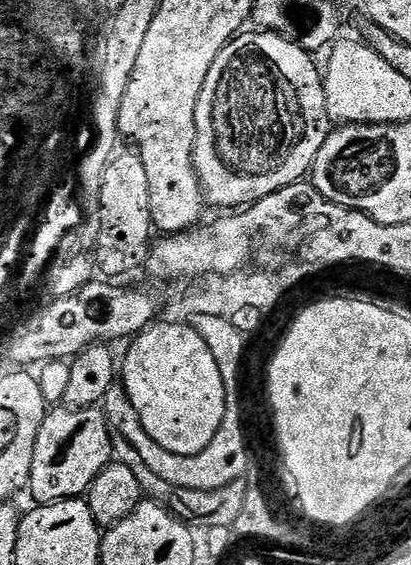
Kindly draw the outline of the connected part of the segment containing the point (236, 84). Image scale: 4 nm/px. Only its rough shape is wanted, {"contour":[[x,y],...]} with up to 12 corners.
{"contour":[[243,31],[196,102],[207,205],[297,184],[332,121],[315,57]]}

